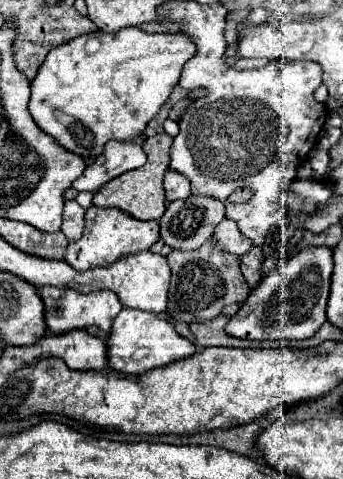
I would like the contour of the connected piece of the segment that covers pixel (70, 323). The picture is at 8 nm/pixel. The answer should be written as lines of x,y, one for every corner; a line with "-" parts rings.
39,287
39,295
45,303
45,319
47,327
53,335
63,335
73,329
87,329
91,325
99,327
103,333
111,331
113,319
119,315
123,305
113,291
95,291
95,293
79,293
73,289
59,289
59,287

